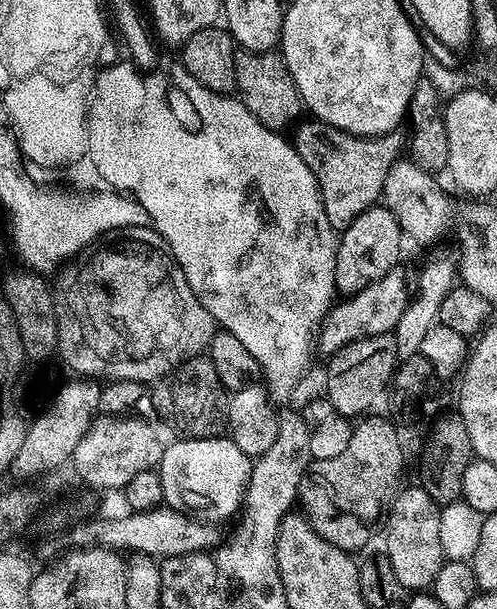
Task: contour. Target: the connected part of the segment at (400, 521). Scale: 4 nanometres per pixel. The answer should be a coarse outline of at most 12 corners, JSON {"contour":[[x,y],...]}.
{"contour":[[420,485],[392,500],[383,554],[406,592],[447,562],[441,507]]}

